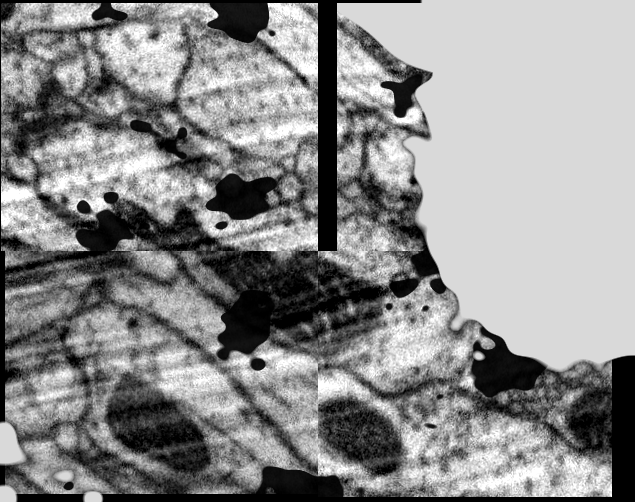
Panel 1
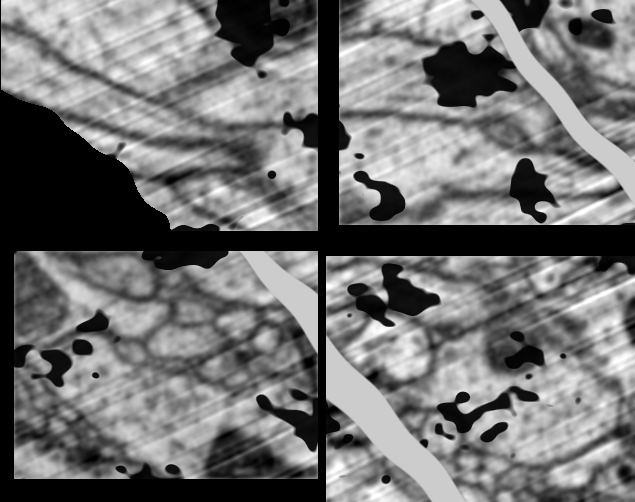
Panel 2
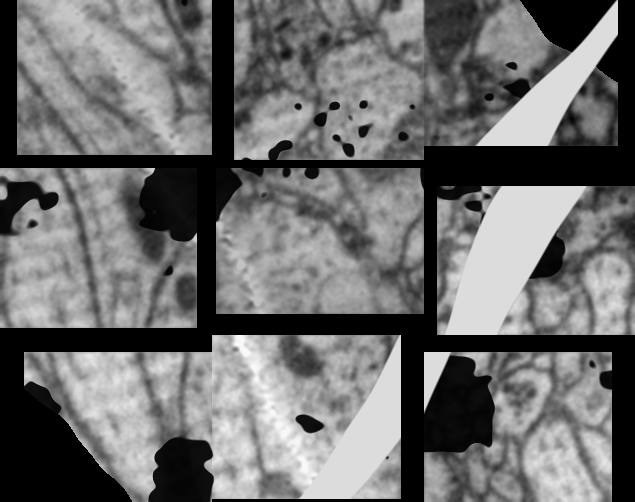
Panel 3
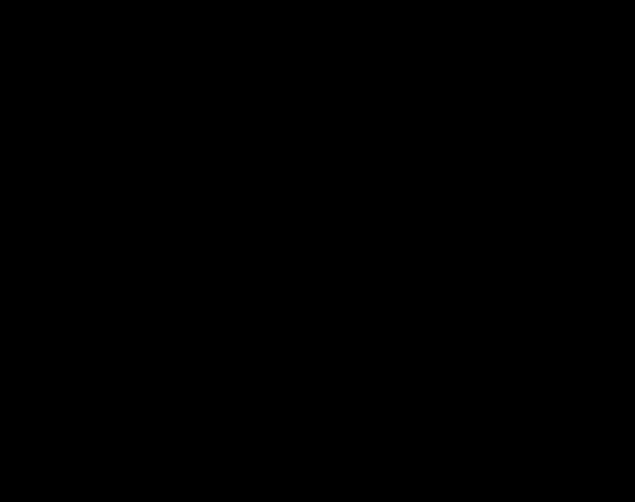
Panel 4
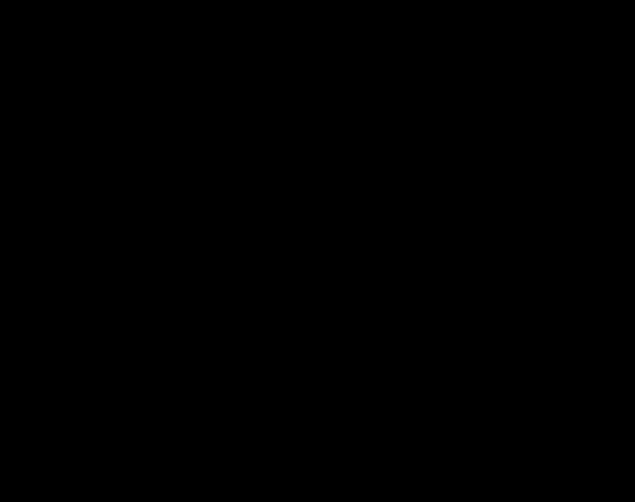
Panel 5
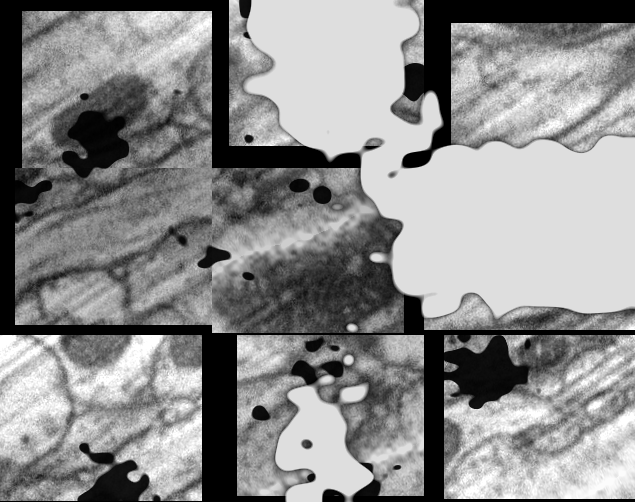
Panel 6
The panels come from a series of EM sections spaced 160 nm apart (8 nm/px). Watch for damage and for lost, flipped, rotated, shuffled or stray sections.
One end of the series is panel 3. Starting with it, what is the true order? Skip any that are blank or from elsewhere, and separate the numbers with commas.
3, 2, 6, 1

